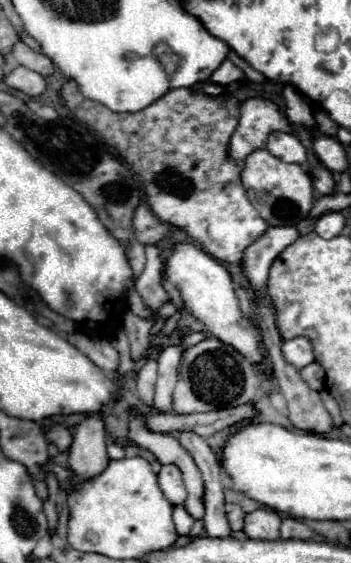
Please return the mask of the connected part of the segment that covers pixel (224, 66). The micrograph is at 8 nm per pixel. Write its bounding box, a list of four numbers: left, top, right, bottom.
[210,60,246,86]

